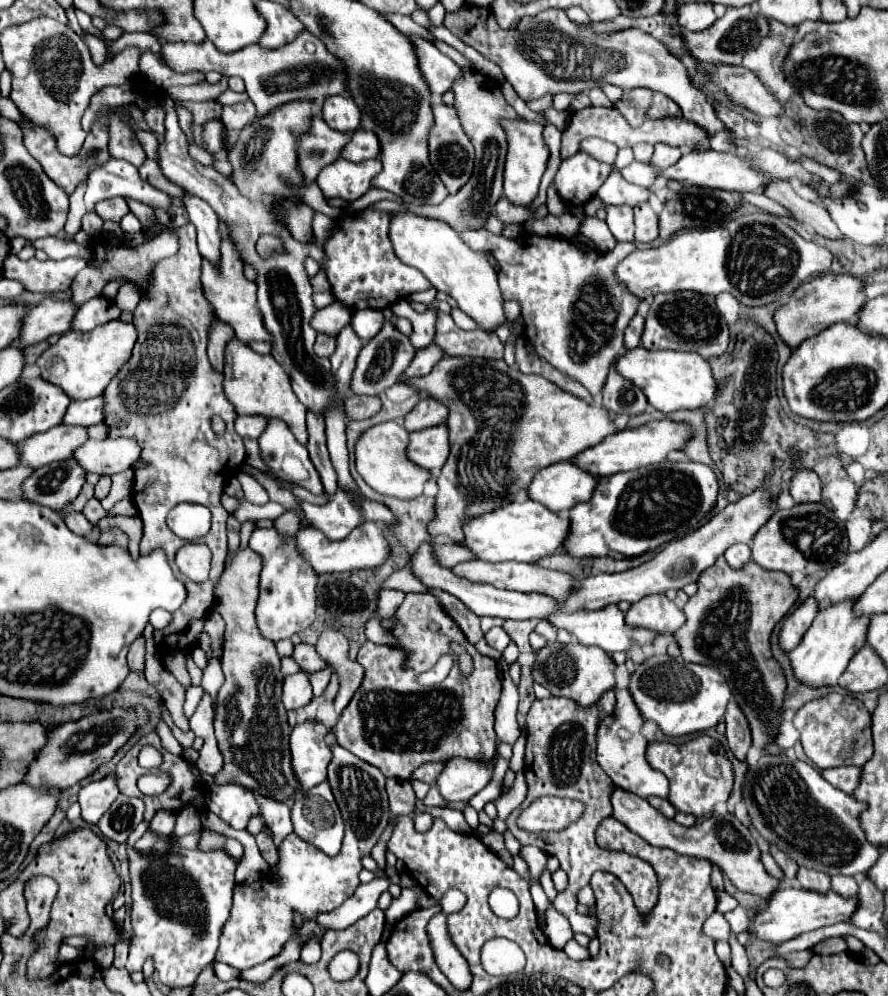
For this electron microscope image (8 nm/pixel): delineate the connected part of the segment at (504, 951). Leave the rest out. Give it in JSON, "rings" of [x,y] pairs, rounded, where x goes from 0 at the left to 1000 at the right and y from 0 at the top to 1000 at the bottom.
{"rings":[[[555,942],[542,952],[542,968],[551,978],[557,980],[582,978],[591,972],[591,958],[575,944]]]}

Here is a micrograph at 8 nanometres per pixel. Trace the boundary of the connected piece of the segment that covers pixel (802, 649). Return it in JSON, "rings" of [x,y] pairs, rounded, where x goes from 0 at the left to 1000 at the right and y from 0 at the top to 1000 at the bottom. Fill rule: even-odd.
{"rings":[[[940,606],[931,612],[922,614],[913,627],[913,631],[902,641],[900,649],[891,653],[889,665],[891,673],[898,681],[898,685],[911,689],[911,691],[927,691],[927,689],[943,689],[945,679],[952,675],[956,663],[965,657],[970,649],[974,649],[974,635],[979,620],[963,620],[958,614],[961,606]]]}

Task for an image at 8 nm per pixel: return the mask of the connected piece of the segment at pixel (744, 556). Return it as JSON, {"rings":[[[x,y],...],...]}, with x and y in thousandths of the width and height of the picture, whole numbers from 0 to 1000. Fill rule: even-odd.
{"rings":[[[825,546],[816,552],[814,558],[823,570],[834,570],[839,564],[846,562],[846,550],[841,546]]]}

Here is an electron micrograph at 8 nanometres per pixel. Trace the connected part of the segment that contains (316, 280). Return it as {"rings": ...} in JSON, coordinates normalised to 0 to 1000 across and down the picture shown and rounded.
{"rings":[[[359,271],[357,277],[350,279],[350,287],[352,287],[352,293],[366,293],[366,291],[373,291],[373,285],[370,285],[370,281],[368,281],[368,277],[366,277],[364,271]]]}

